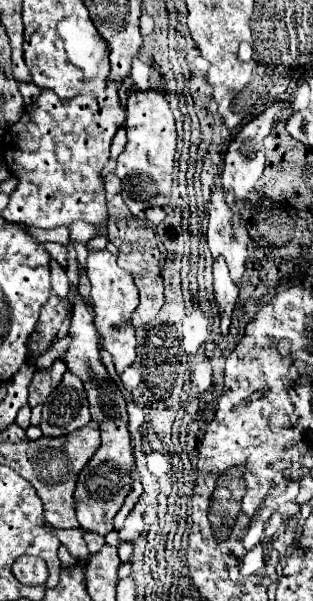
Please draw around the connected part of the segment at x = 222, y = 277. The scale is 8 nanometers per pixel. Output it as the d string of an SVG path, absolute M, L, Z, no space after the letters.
M216 258L214 260L214 300L218 304L218 312L222 318L222 324L220 324L222 336L228 336L236 298L238 298L238 286L232 284L224 258Z

